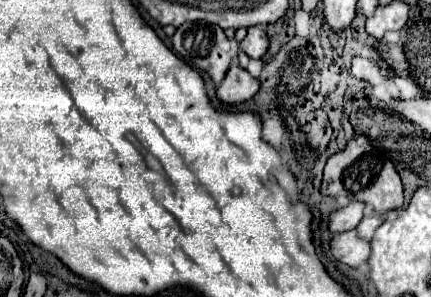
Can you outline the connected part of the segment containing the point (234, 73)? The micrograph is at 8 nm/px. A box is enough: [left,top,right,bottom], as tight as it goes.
[218,63,260,103]

